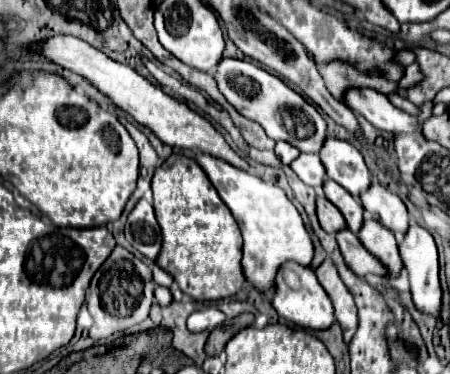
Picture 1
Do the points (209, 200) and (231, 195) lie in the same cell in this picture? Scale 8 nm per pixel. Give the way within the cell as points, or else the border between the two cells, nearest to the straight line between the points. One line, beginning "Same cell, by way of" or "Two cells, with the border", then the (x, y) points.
Two cells, with the border (192, 154), (200, 168), (210, 179), (216, 192), (220, 195), (222, 202), (230, 209), (234, 220), (238, 223), (243, 238), (241, 265), (244, 274)

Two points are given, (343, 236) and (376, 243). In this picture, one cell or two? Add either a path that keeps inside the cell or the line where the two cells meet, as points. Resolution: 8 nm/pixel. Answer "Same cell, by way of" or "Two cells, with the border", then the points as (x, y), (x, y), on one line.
Two cells, with the border (357, 235), (360, 242), (366, 247), (366, 250), (369, 250), (370, 254), (373, 254), (387, 270), (385, 278)

